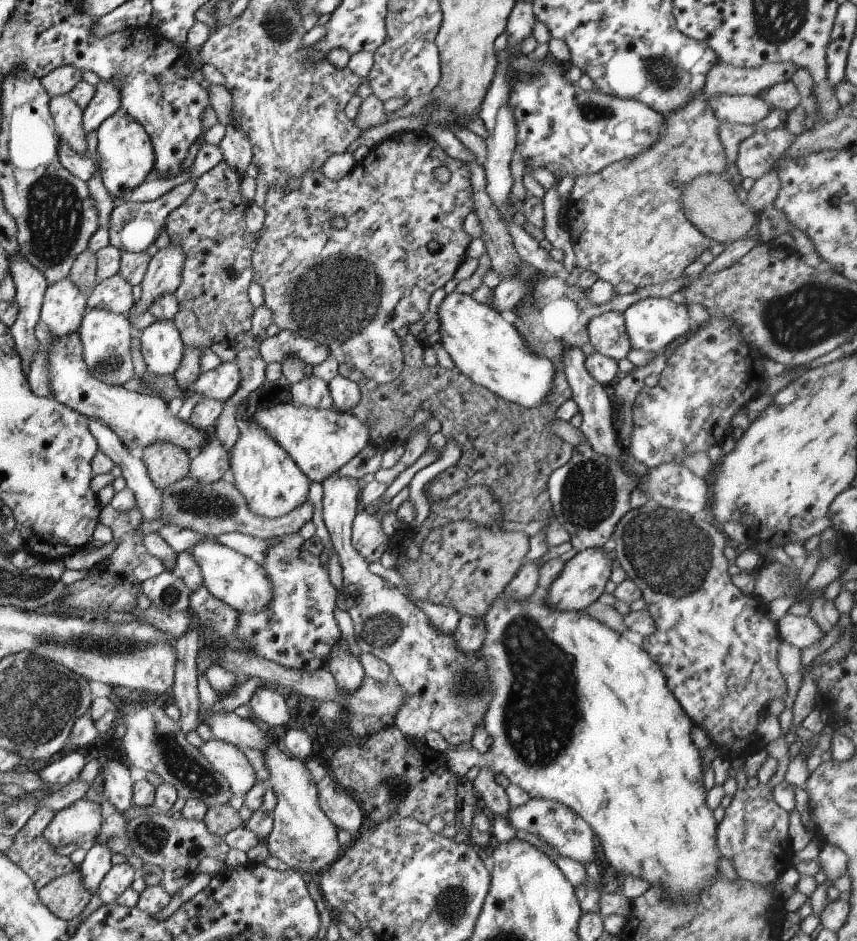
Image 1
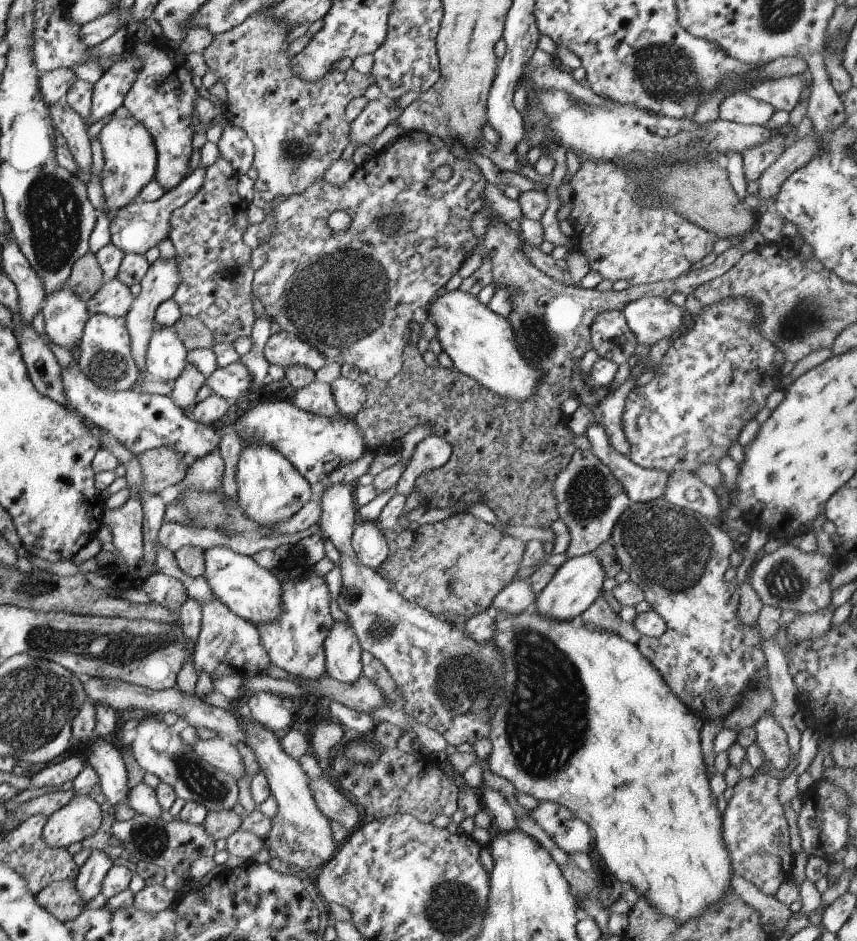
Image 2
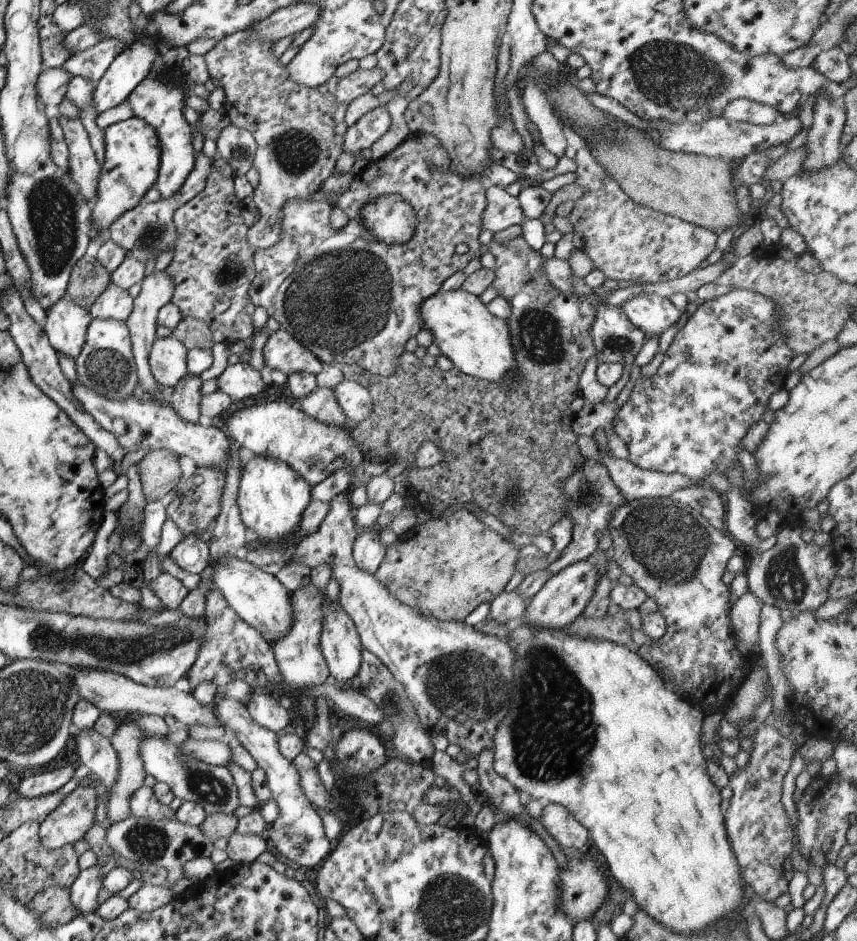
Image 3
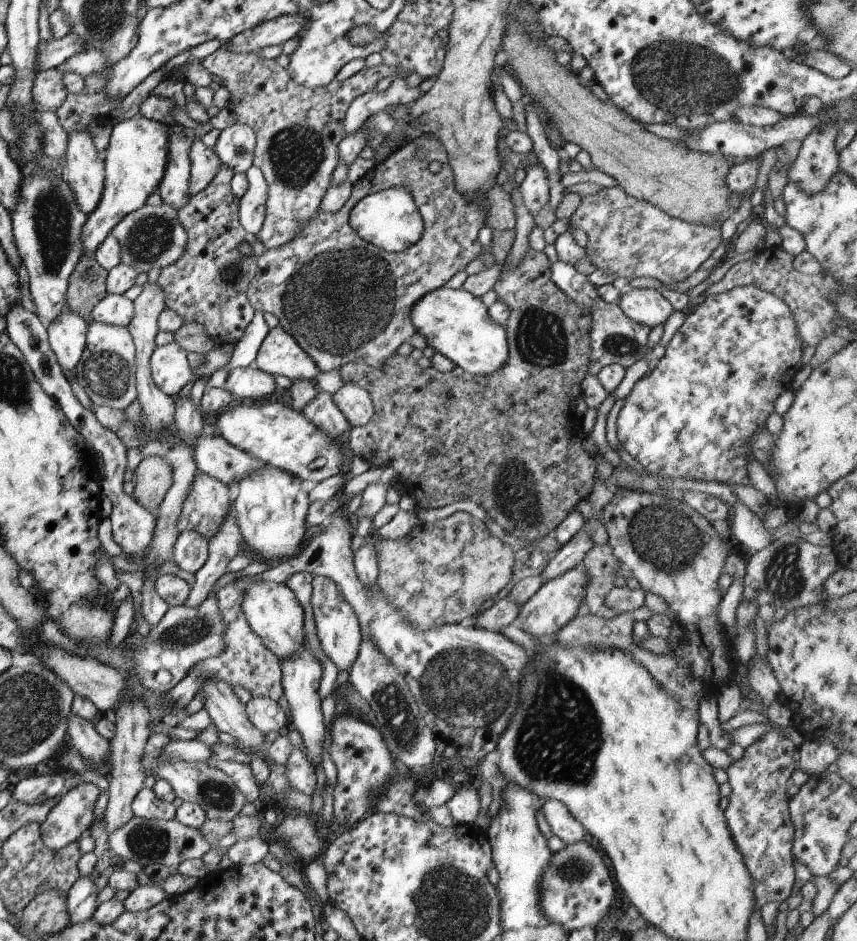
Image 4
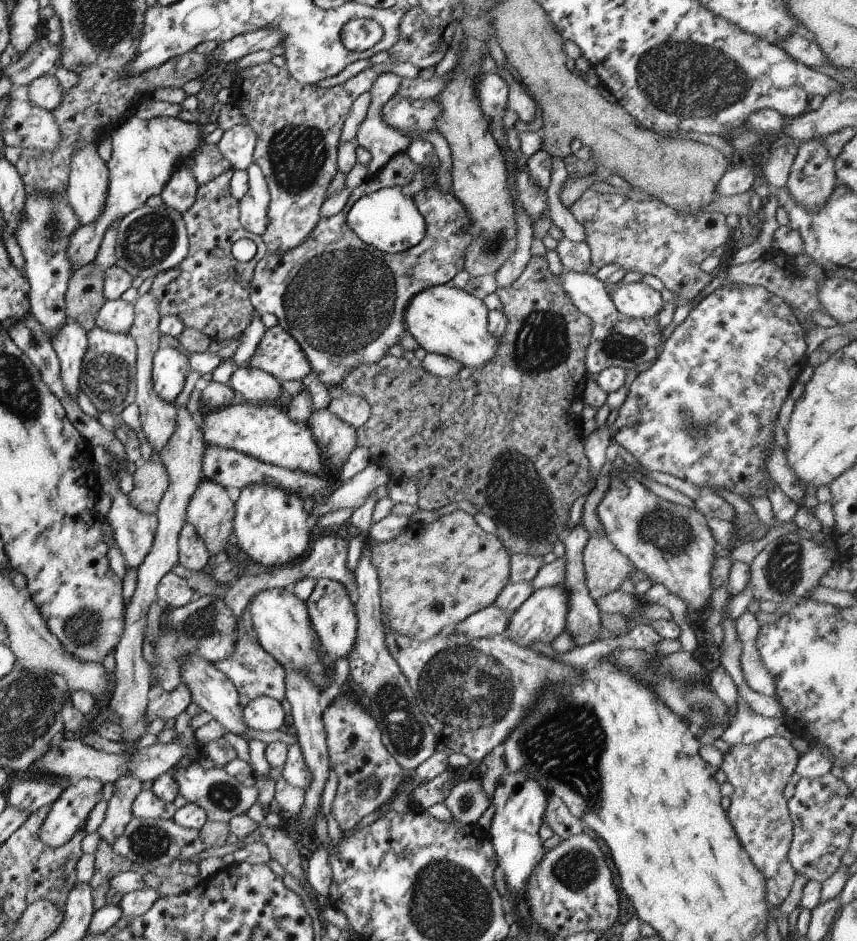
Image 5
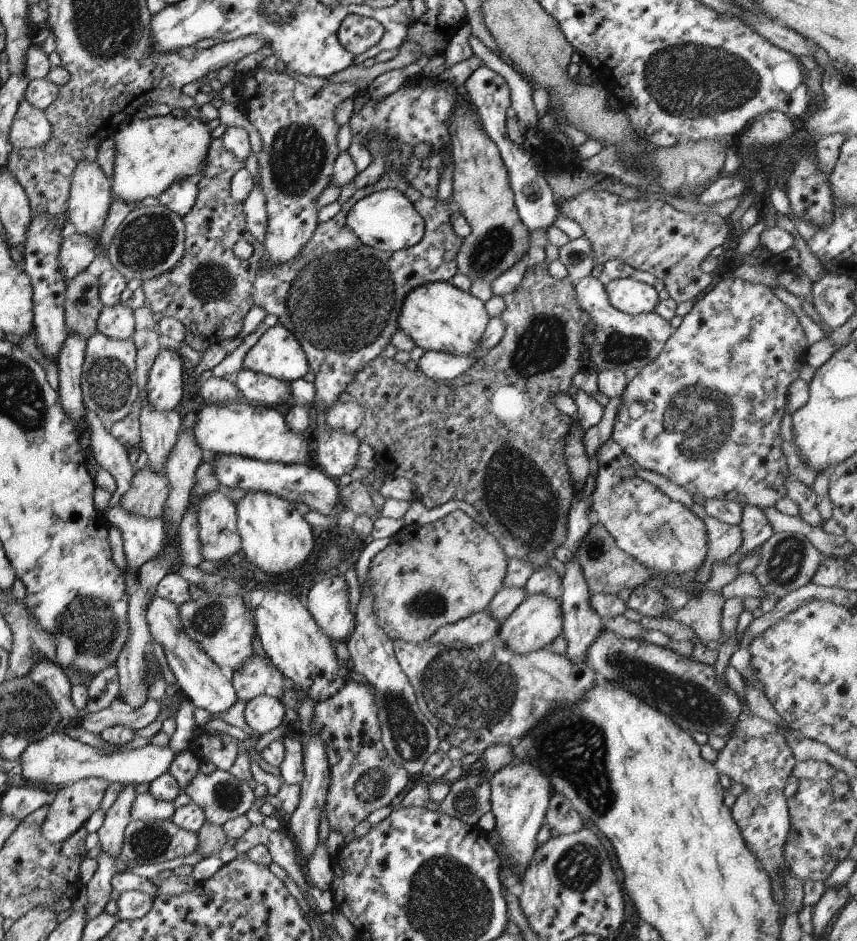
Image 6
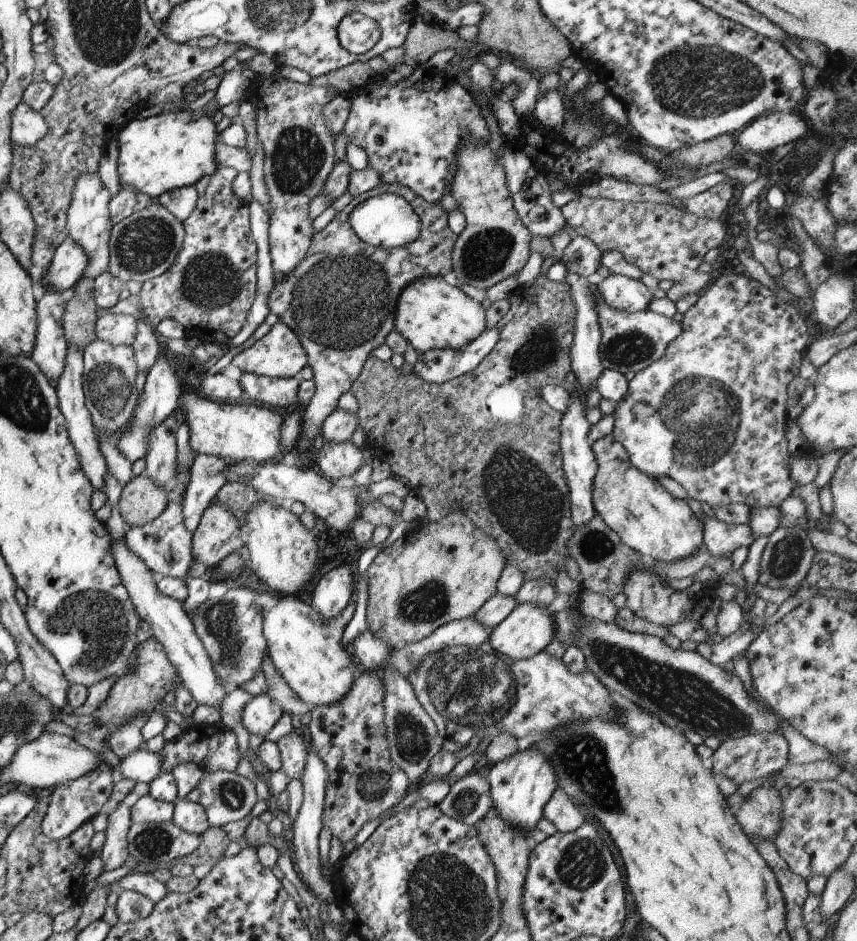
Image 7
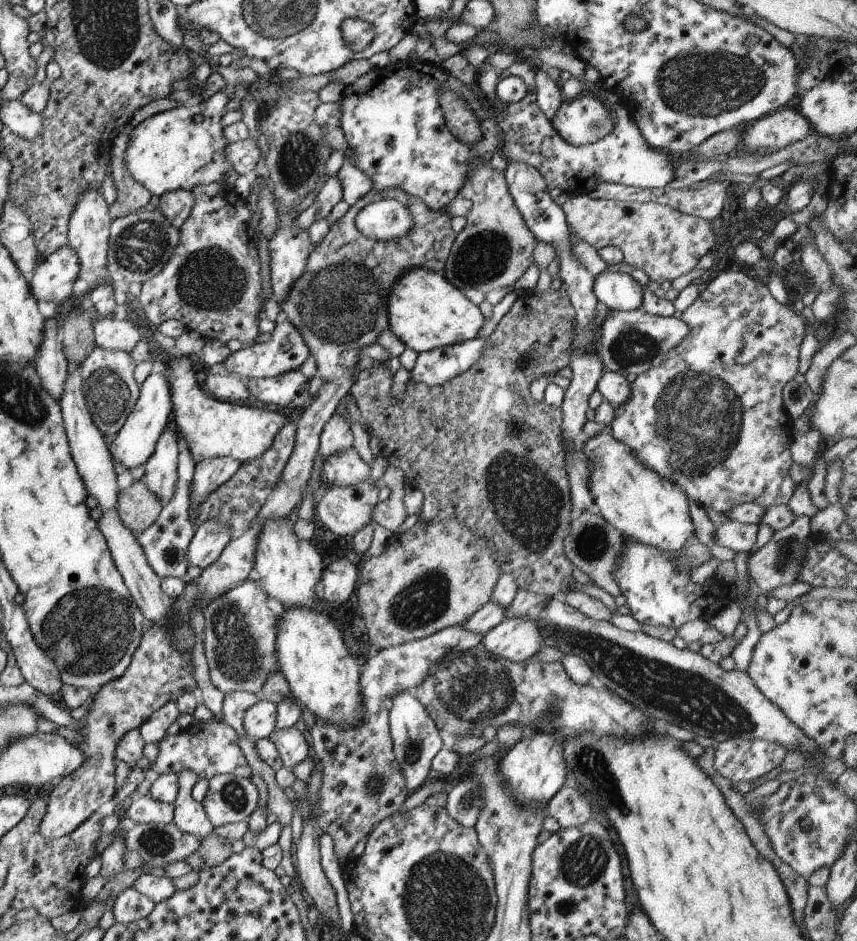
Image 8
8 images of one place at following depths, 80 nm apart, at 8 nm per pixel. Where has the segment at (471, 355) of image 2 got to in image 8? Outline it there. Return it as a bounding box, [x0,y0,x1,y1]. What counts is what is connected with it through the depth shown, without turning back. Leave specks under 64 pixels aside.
[386,267,484,353]

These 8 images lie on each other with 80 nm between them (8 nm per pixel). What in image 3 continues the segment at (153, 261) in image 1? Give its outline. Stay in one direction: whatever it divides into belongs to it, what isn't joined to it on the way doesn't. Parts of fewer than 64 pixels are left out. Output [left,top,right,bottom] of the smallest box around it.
[124,270,173,398]

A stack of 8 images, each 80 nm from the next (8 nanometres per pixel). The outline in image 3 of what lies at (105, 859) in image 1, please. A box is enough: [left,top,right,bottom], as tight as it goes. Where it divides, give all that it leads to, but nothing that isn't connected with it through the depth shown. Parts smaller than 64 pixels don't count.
[68,862,103,915]

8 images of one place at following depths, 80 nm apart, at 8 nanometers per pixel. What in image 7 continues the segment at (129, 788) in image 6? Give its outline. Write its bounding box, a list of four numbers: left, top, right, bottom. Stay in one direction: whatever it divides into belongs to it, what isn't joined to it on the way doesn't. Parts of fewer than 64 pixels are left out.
[100,800,130,871]

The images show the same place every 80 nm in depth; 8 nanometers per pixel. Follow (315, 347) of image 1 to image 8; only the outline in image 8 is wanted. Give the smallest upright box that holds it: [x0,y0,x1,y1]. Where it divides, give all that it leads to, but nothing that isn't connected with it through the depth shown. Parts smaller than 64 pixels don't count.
[222,320,309,380]

